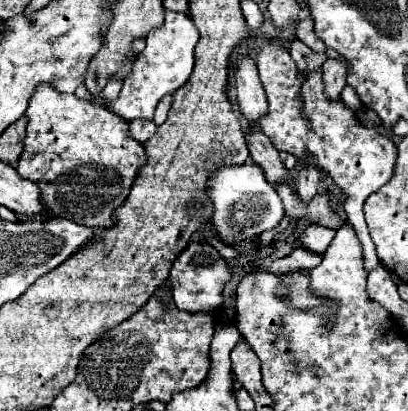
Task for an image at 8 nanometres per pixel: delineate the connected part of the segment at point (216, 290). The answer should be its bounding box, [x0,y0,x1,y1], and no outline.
[169,241,231,315]

